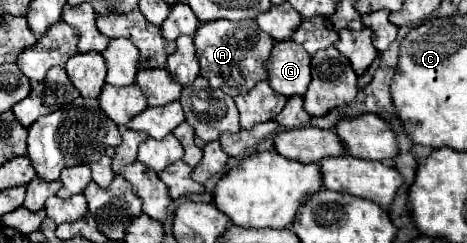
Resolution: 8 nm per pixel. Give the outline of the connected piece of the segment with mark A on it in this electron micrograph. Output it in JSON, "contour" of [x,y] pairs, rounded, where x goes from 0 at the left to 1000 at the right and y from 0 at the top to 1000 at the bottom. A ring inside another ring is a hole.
{"contour":[[[456,82],[426,107],[418,140],[422,239],[430,263],[430,313],[443,321],[456,370],[478,370],[486,395],[512,395],[533,379],[550,337],[572,329],[572,247],[580,230],[589,165],[567,140],[546,82]]]}

